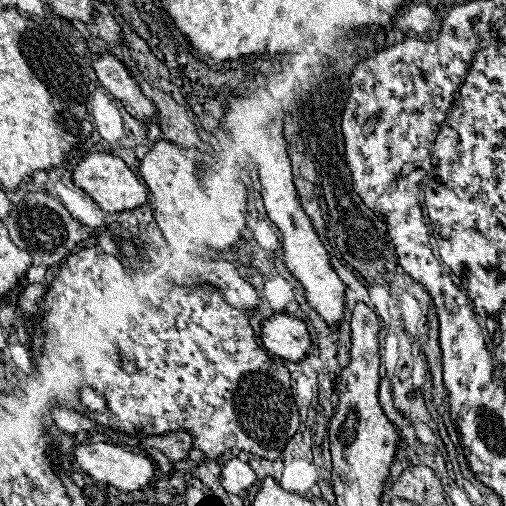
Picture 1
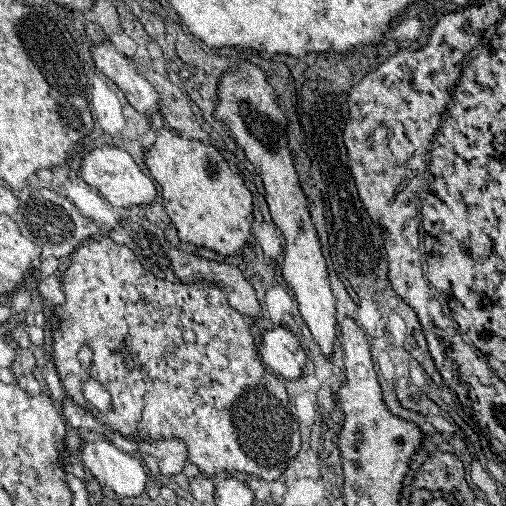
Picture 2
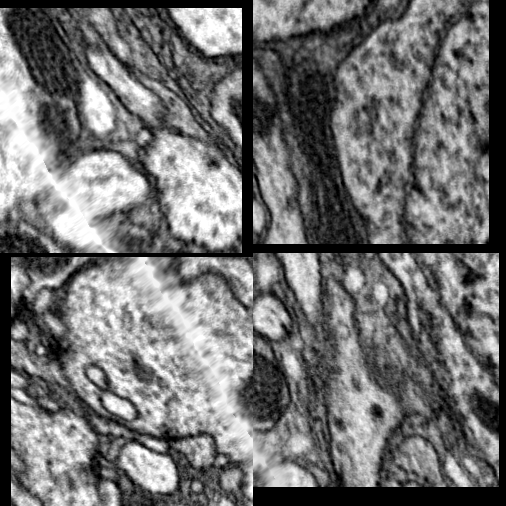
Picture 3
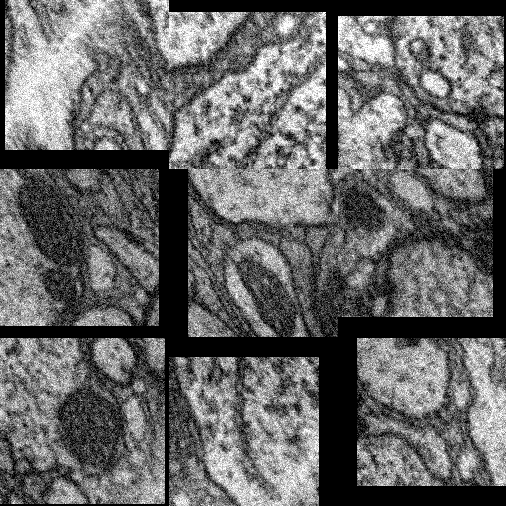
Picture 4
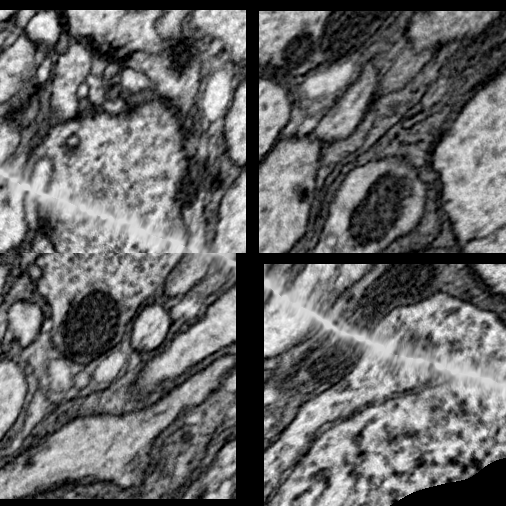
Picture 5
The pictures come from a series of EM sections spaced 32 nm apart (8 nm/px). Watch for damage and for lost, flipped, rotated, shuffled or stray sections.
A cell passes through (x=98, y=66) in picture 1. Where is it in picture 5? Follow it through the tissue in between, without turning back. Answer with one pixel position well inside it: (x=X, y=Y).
(x=336, y=125)

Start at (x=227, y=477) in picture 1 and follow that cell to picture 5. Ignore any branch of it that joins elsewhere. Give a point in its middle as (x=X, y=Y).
(x=24, y=319)

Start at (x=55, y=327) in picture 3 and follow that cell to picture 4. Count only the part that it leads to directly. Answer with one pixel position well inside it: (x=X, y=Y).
(x=380, y=303)

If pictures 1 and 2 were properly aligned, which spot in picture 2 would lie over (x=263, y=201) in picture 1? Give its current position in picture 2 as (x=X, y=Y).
(x=267, y=207)

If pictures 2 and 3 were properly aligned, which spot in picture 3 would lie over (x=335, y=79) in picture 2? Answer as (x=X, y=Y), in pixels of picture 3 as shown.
(x=320, y=59)

